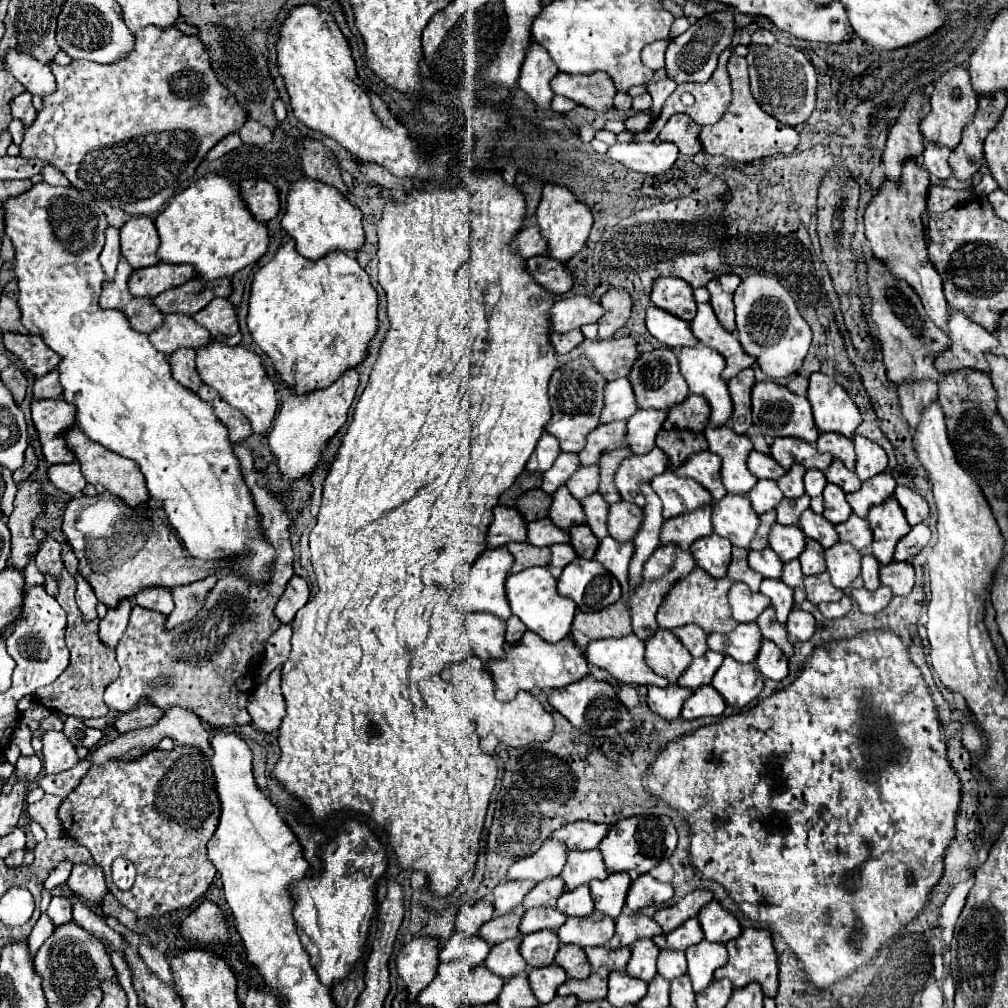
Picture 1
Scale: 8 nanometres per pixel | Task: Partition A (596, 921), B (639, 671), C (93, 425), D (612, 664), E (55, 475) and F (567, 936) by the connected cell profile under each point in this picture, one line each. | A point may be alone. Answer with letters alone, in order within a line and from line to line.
A F
B D
C
E

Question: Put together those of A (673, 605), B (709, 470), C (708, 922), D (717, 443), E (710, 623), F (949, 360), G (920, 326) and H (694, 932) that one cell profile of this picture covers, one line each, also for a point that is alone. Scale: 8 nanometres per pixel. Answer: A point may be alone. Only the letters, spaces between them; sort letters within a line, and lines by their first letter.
A E
B
C
D
F
G
H

